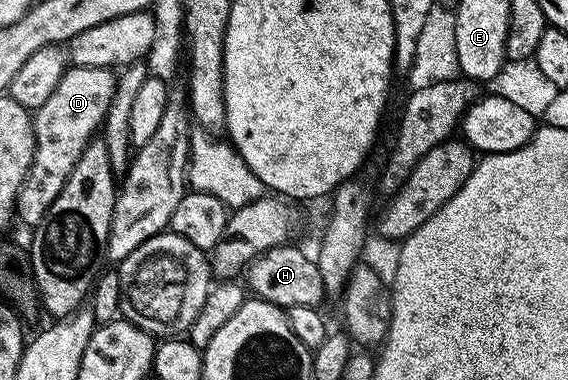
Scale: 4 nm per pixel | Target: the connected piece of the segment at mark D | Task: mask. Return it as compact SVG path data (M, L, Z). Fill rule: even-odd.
M68 66L63 75L57 81L43 105L33 111L33 122L35 124L35 156L31 161L31 168L27 179L23 182L17 200L18 218L23 218L28 225L34 225L43 220L49 205L61 193L73 165L77 165L79 155L86 149L93 136L100 130L101 124L107 114L111 98L115 92L116 76L106 67L76 67Z

